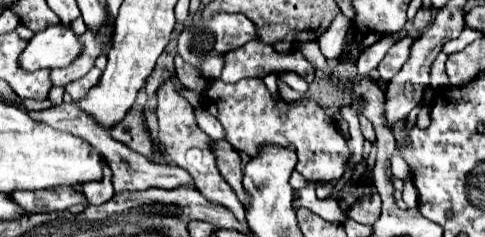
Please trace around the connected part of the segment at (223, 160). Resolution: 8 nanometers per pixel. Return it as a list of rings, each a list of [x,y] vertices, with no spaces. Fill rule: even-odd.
[[[224,140],[212,142],[212,146],[216,150],[220,174],[224,176],[228,186],[234,190],[238,200],[244,206],[248,206],[250,204],[250,196],[248,196],[248,192],[244,190],[244,184],[242,184],[242,158],[240,158],[240,154],[228,142],[224,142]]]

